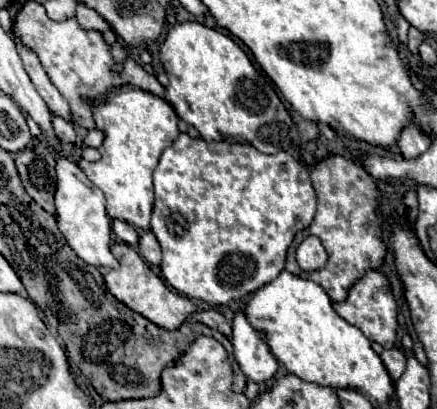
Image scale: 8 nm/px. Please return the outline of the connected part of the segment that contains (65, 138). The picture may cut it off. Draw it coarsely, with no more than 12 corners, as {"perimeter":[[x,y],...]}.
{"perimeter":[[52,116],[56,136],[64,144],[76,144],[76,130],[60,116]]}

